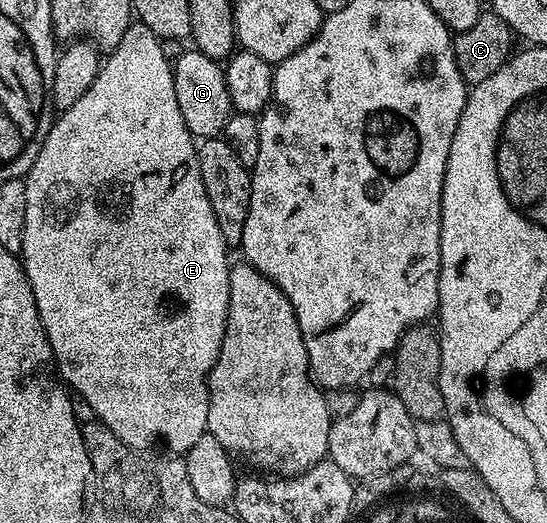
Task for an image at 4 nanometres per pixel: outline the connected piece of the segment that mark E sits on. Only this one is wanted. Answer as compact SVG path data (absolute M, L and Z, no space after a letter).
M139 23L129 25L118 47L103 58L89 90L53 120L46 143L40 145L38 159L34 159L24 181L26 227L19 256L34 291L34 303L52 348L54 364L67 388L81 394L94 407L96 420L110 427L110 431L132 449L144 451L151 441L164 440L176 452L173 454L183 455L208 432L208 373L220 354L226 327L226 311L230 303L230 246L224 240L218 219L214 217L214 207L206 195L198 145L183 122L174 91L173 62L164 54L163 48L165 46L150 27Z

